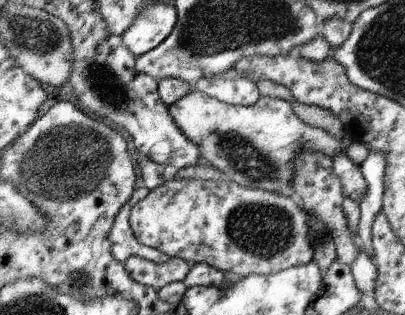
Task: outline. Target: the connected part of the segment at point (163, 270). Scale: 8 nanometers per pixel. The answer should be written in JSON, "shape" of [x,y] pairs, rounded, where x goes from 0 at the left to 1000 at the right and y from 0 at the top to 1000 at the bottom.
{"shape":[[[323,816],[304,841],[333,895],[385,921],[427,895],[454,892],[472,860],[464,832],[437,816],[420,816],[407,838],[383,838],[351,816]]]}

